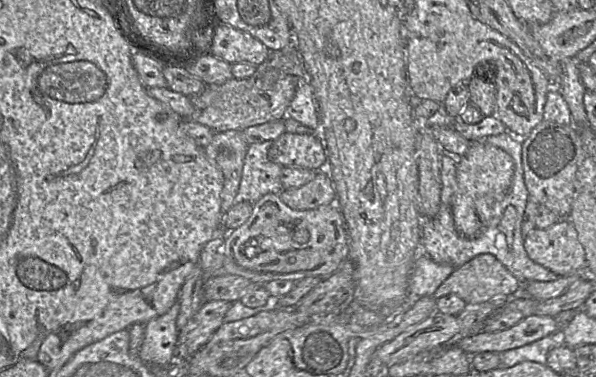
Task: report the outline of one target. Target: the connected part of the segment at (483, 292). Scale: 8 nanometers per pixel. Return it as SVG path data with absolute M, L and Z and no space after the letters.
M480 254L466 262L436 289L433 297L455 294L466 304L510 295L520 286L517 278L492 254Z

